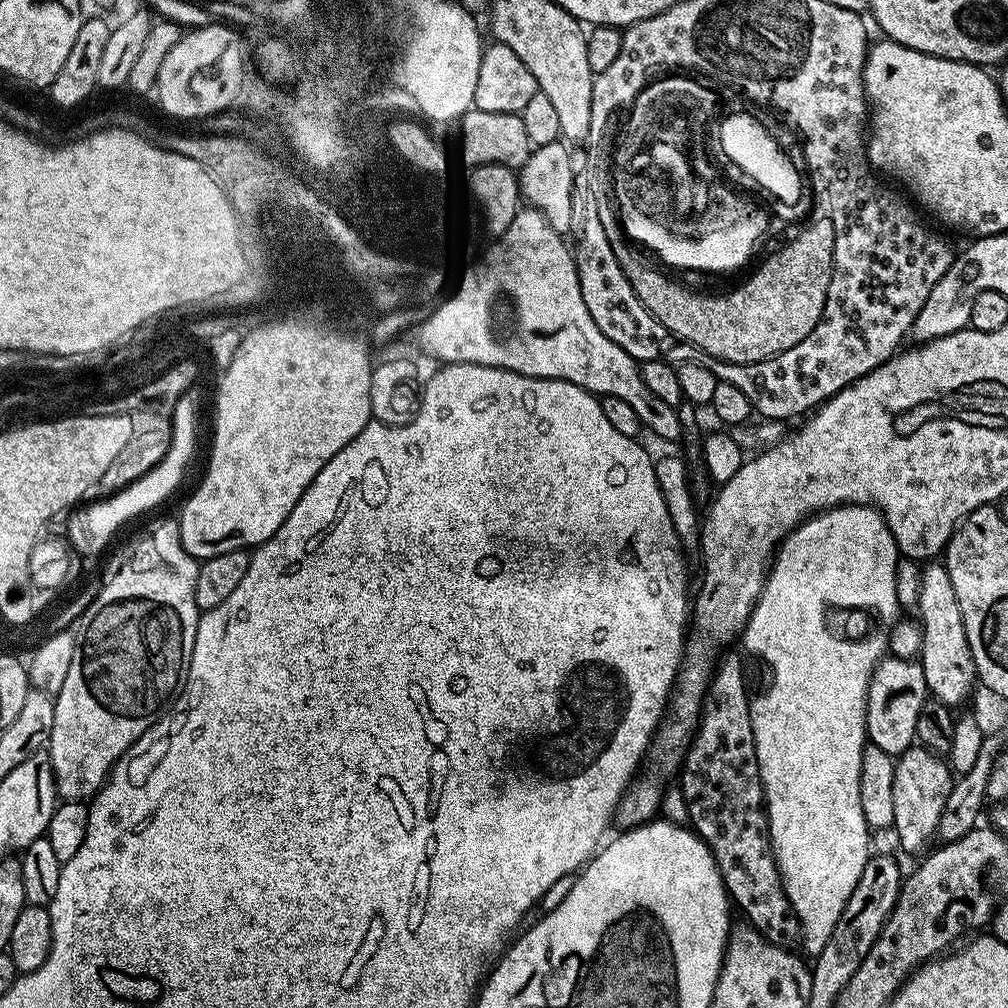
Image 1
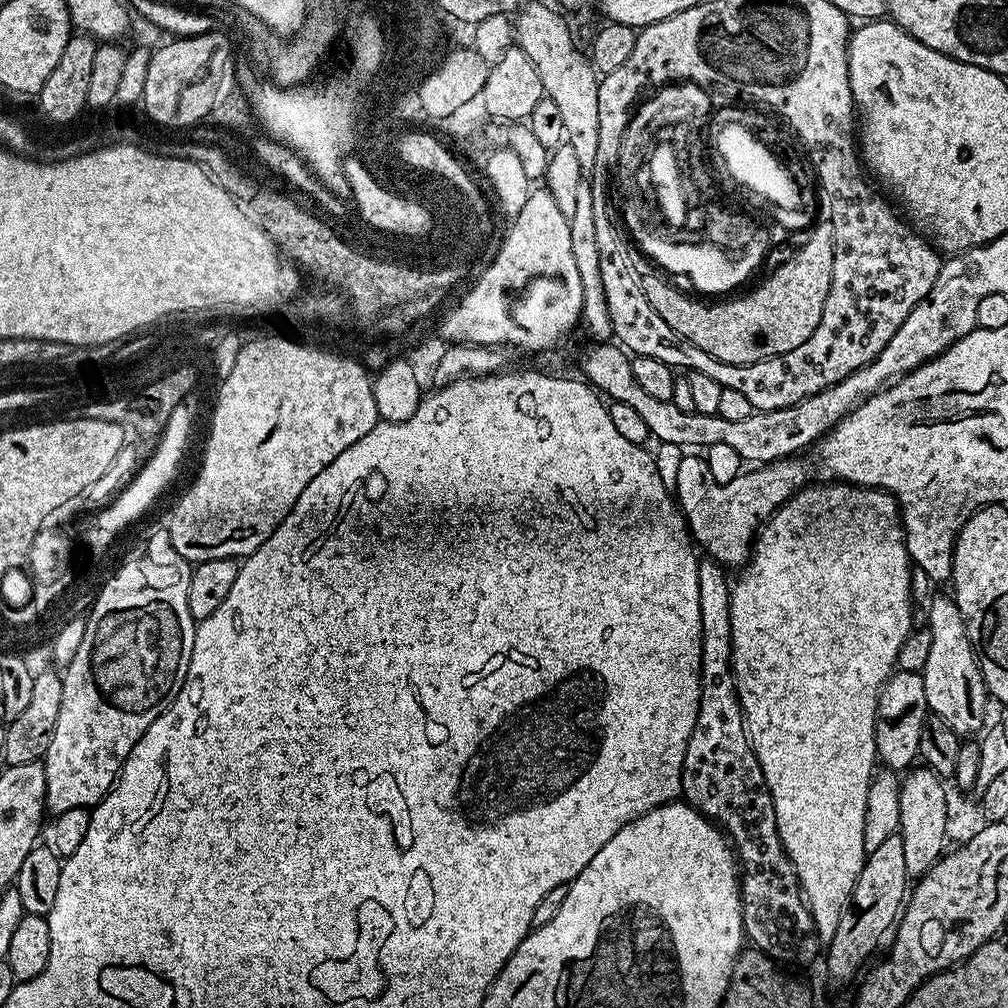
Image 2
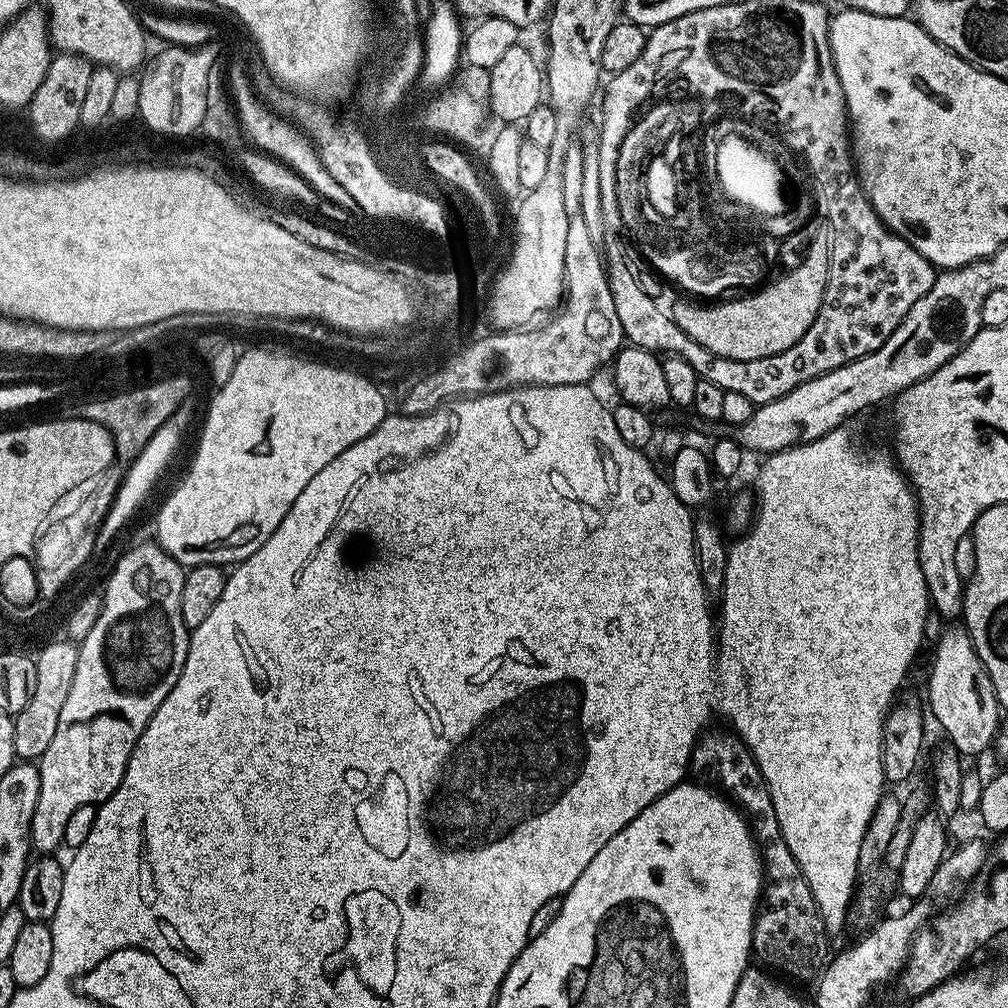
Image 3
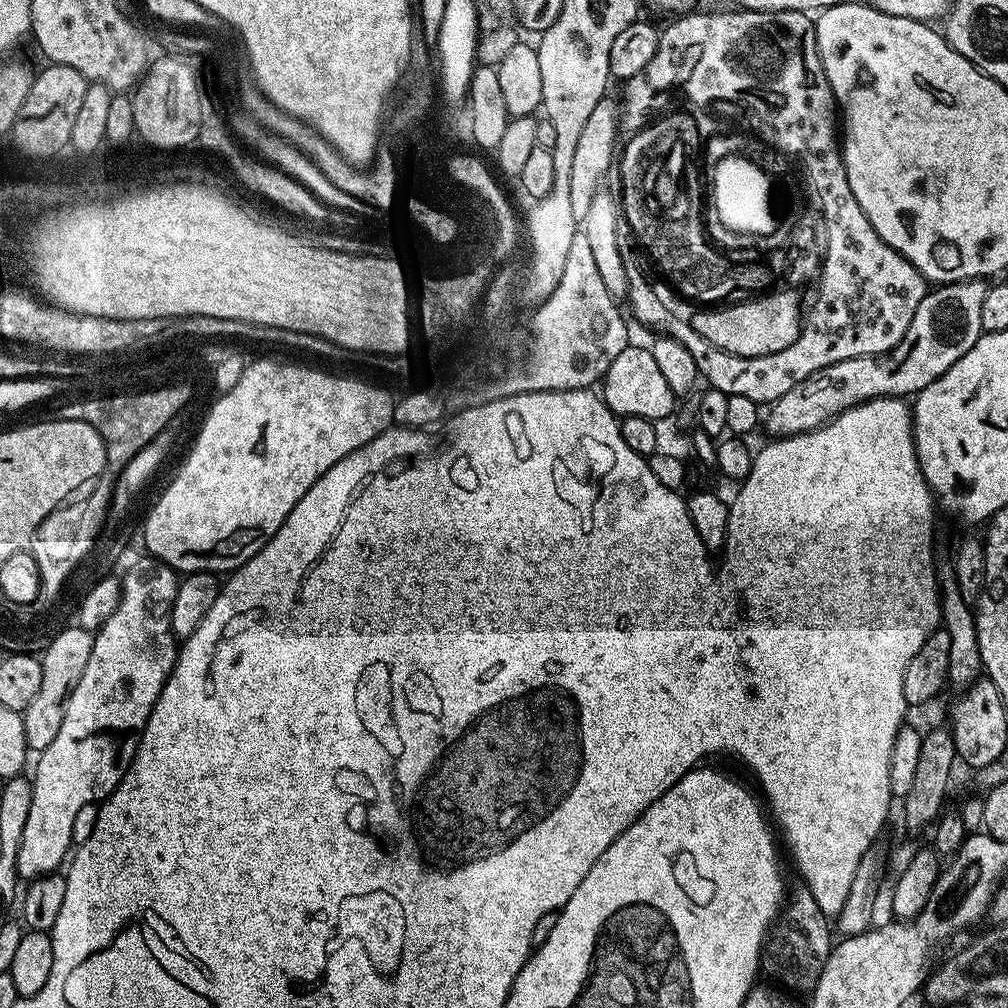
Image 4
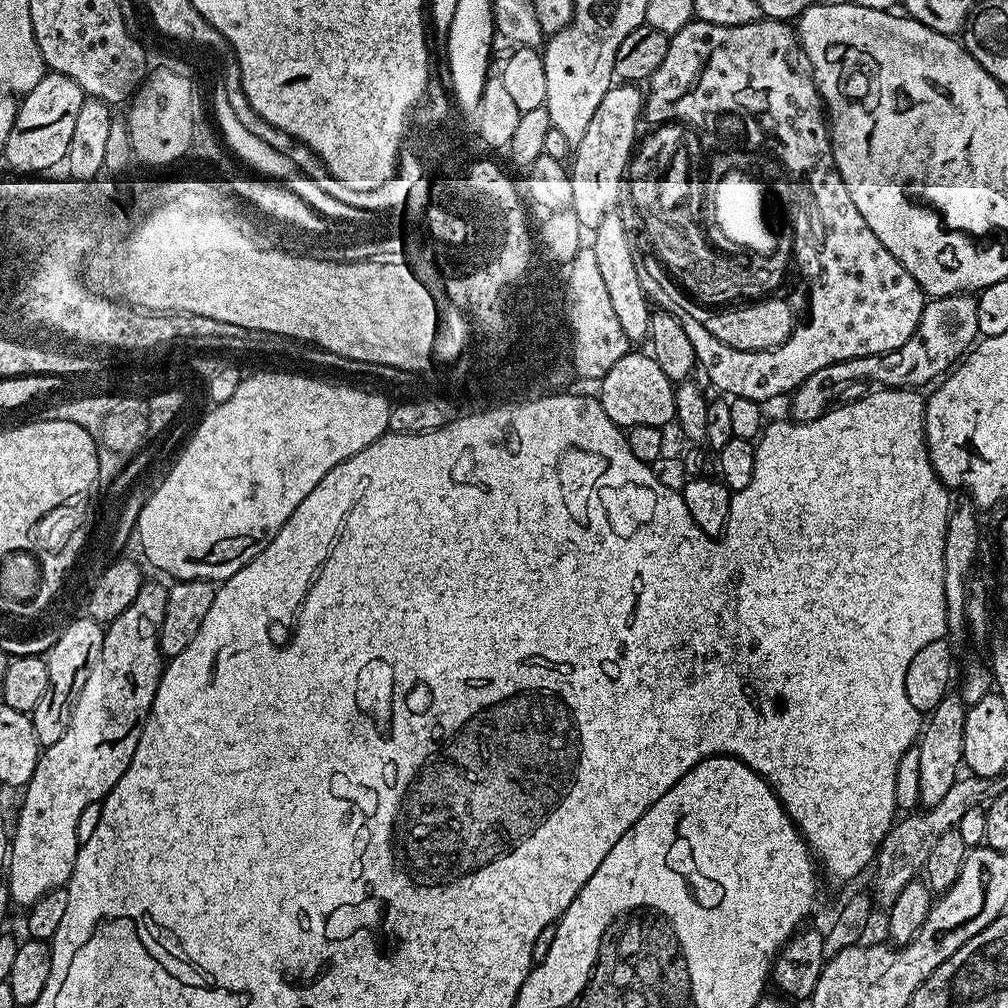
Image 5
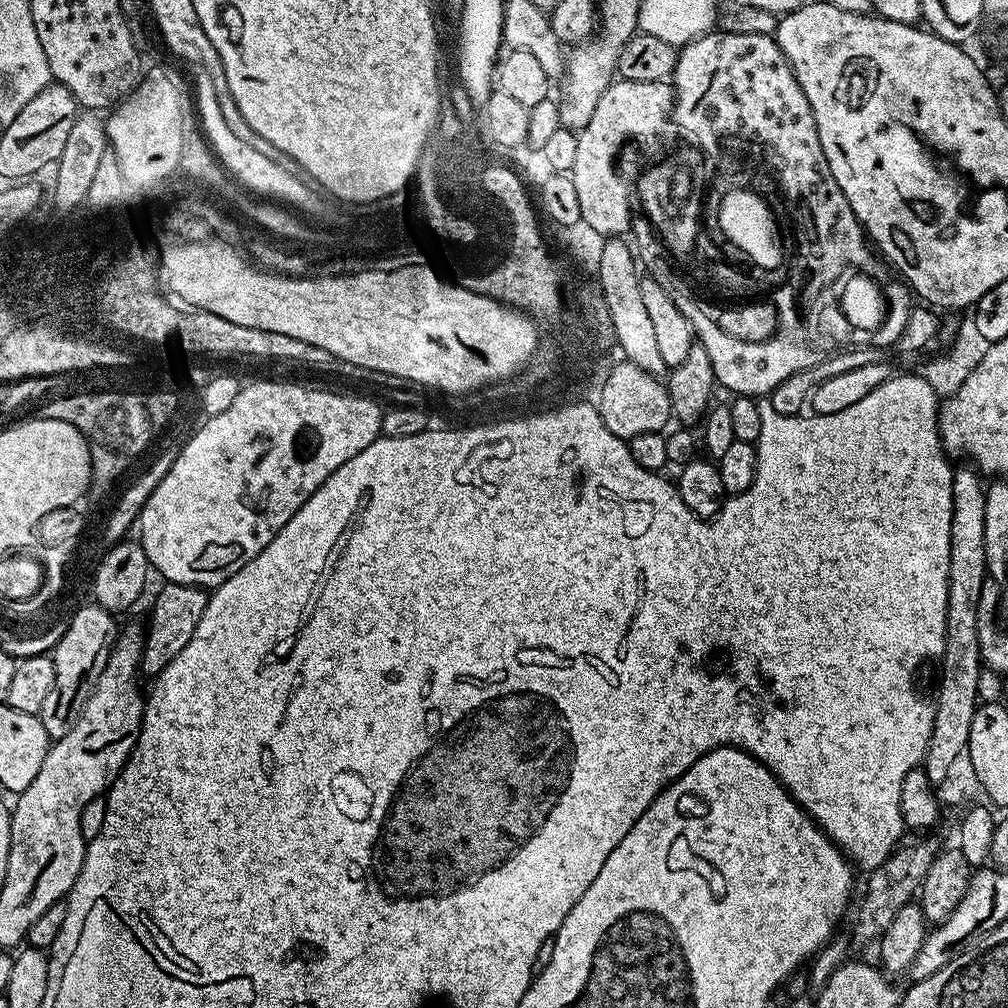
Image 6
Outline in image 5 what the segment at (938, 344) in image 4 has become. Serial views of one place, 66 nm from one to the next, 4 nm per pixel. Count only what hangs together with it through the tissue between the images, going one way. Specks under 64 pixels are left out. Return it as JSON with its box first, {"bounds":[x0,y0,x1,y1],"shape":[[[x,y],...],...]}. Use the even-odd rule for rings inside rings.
{"bounds":[791,292,979,422],"shape":[[[959,292],[953,296],[929,299],[924,305],[922,318],[914,334],[905,344],[898,346],[898,350],[887,352],[885,356],[850,358],[810,374],[810,378],[806,378],[806,382],[802,382],[791,393],[791,419],[799,422],[823,416],[833,407],[835,400],[832,399],[835,398],[836,391],[847,384],[856,384],[859,380],[873,380],[876,383],[873,385],[880,388],[923,389],[923,384],[931,385],[937,378],[943,377],[977,343],[979,336],[975,295]]]}

